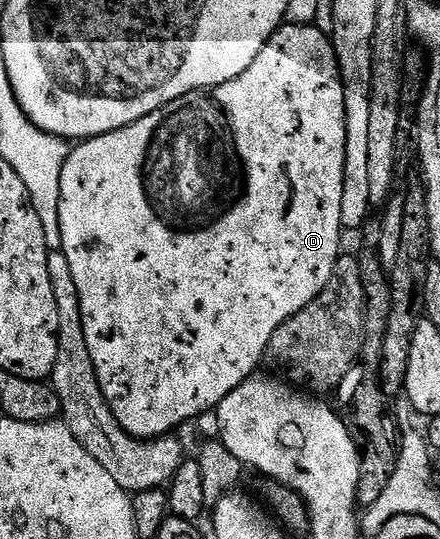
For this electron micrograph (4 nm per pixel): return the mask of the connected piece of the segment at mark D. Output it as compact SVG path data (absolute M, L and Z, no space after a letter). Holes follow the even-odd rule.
M285 23L276 29L268 44L262 46L262 54L250 62L247 72L240 77L244 84L231 80L230 86L226 86L228 112L224 112L224 120L212 128L212 144L145 144L158 123L153 114L125 128L83 141L79 145L80 152L69 151L62 166L58 202L58 222L62 230L59 251L66 254L66 262L70 262L70 271L74 274L74 286L80 288L80 313L82 330L86 330L86 346L90 346L90 358L94 362L100 389L114 418L118 418L122 430L140 440L155 440L158 436L175 433L175 428L182 427L187 420L188 423L195 422L204 412L216 410L240 383L246 382L261 367L259 364L265 359L274 330L318 298L322 286L330 282L330 274L342 254L340 232L342 182L346 166L346 98L330 36L312 24ZM236 134L246 144L246 156L252 156L252 173L248 173L248 160L244 160L244 152L240 152L240 140L236 140ZM240 160L244 160L244 196L220 196L220 188L228 188L232 172L240 172L240 168L236 168ZM248 188L252 188L252 204L246 204L244 212L236 214L236 226L228 232L224 232L224 228L216 228L216 224L224 224L224 220L228 220L228 216L232 216L232 212L248 200Z

